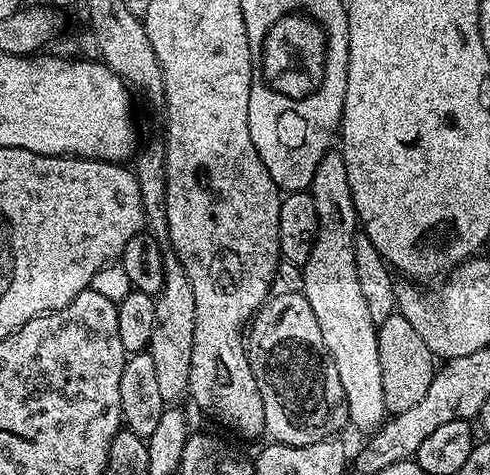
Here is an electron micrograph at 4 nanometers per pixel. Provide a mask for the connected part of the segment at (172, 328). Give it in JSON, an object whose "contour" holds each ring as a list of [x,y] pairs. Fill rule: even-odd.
{"contour":[[[166,252],[163,258],[163,286],[154,295],[154,319],[152,320],[152,340],[148,352],[152,356],[152,365],[156,367],[156,381],[160,388],[163,403],[182,404],[190,393],[190,372],[192,370],[192,332],[196,330],[196,296],[192,296],[192,284],[188,272],[180,264],[173,252]]]}

